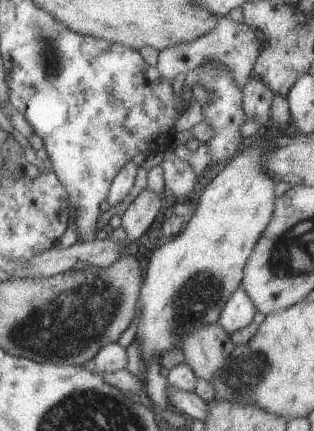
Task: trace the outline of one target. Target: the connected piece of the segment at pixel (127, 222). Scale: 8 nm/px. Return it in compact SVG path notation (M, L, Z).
M146 189L130 203L121 216L121 226L126 230L127 238L132 244L137 243L139 238L150 228L152 222L156 220L156 216L162 208L161 199L160 194Z

